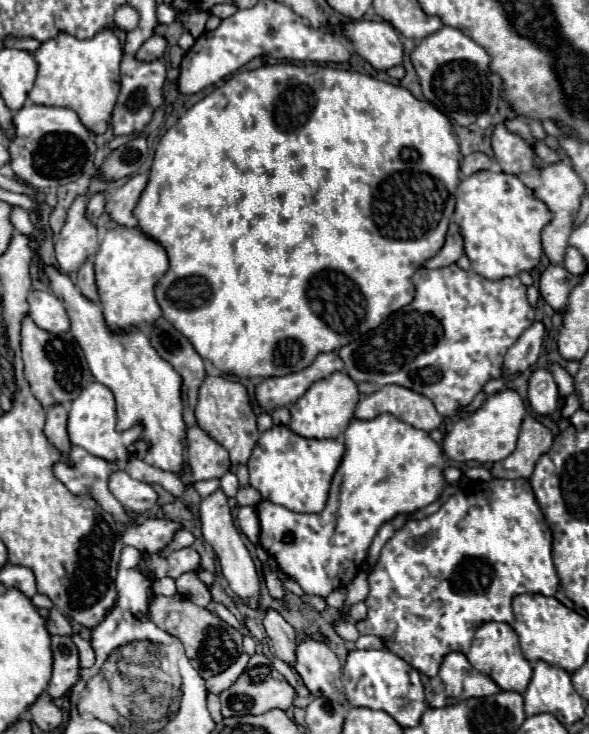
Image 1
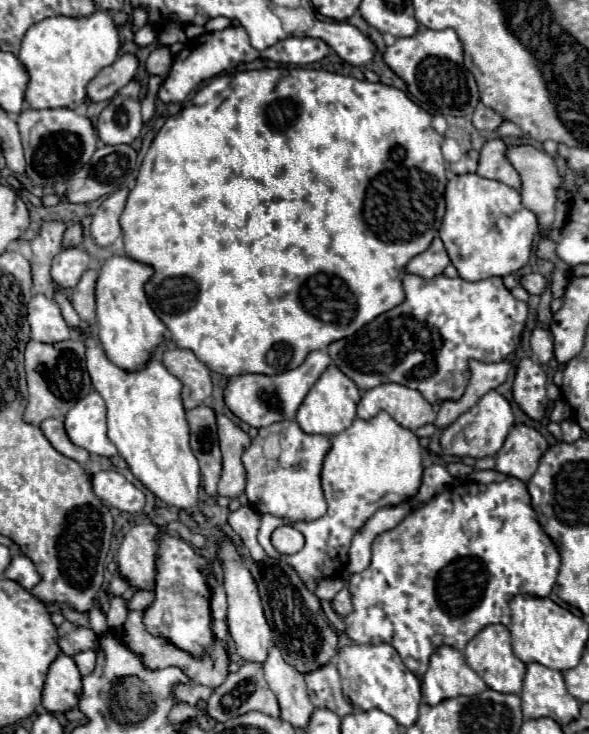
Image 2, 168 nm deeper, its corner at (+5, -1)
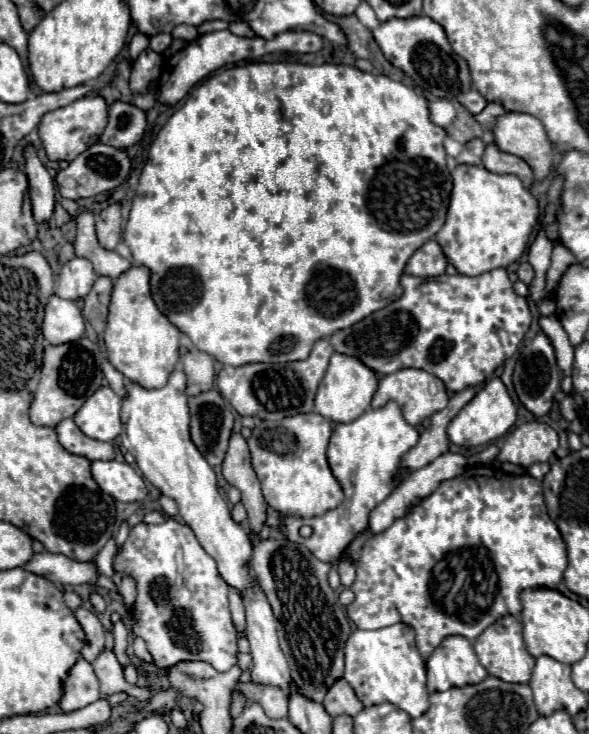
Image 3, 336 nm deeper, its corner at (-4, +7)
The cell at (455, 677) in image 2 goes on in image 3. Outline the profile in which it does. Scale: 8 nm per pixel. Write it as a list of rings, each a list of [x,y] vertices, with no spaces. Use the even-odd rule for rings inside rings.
[[[448,636],[426,660],[426,670],[428,692],[446,692],[454,686],[478,684],[488,676],[464,636]]]

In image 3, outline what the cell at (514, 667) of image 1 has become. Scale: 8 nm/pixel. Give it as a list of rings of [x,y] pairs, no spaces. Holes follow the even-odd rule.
[[[504,616],[496,620],[496,624],[488,626],[474,642],[474,650],[478,654],[480,664],[488,670],[490,676],[496,676],[504,682],[514,682],[514,684],[526,684],[530,680],[532,668],[534,668],[534,658],[528,654],[524,640],[522,640],[522,622],[516,616]]]

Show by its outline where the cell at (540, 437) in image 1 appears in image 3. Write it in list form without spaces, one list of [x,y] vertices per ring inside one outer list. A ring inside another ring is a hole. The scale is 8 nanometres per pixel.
[[[532,420],[514,428],[496,458],[496,466],[504,462],[528,468],[536,462],[548,462],[558,448],[558,434],[544,422]]]

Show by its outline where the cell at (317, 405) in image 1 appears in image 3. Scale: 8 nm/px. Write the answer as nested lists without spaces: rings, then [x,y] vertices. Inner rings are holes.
[[[334,354],[330,358],[330,366],[318,386],[318,394],[314,400],[314,412],[332,420],[332,422],[352,422],[362,416],[370,408],[372,394],[376,392],[378,376],[364,366],[360,360],[344,354]]]

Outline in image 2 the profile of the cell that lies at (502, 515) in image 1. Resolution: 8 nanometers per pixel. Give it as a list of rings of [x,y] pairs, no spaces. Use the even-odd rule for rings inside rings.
[[[507,478],[505,482],[491,482],[491,484],[477,484],[477,482],[463,482],[463,484],[455,484],[445,488],[443,492],[439,492],[431,502],[423,504],[419,510],[413,510],[397,528],[387,530],[383,534],[379,534],[373,542],[373,558],[371,564],[359,572],[353,574],[349,580],[349,592],[351,592],[351,600],[353,600],[353,612],[345,616],[345,632],[353,642],[359,644],[379,644],[379,642],[387,642],[391,644],[399,656],[403,658],[405,666],[415,672],[415,676],[423,676],[429,664],[429,656],[435,652],[435,648],[447,644],[453,646],[457,650],[465,650],[467,642],[479,632],[483,630],[487,624],[509,624],[511,622],[511,610],[509,610],[509,602],[513,596],[517,594],[531,594],[531,596],[549,596],[555,580],[557,580],[557,572],[559,572],[559,552],[555,548],[555,544],[551,542],[551,538],[547,536],[547,532],[541,528],[541,524],[537,522],[535,510],[531,508],[531,496],[527,492],[525,482],[517,480],[517,478]]]

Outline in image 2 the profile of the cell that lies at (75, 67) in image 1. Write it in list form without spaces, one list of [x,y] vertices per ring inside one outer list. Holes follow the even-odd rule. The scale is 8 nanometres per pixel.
[[[95,10],[91,16],[53,16],[45,18],[39,24],[33,24],[21,44],[19,60],[25,66],[29,74],[29,84],[25,90],[25,100],[31,104],[31,108],[75,108],[85,102],[85,86],[91,78],[99,74],[101,68],[115,62],[119,52],[119,32],[113,22],[113,16],[107,10]]]

